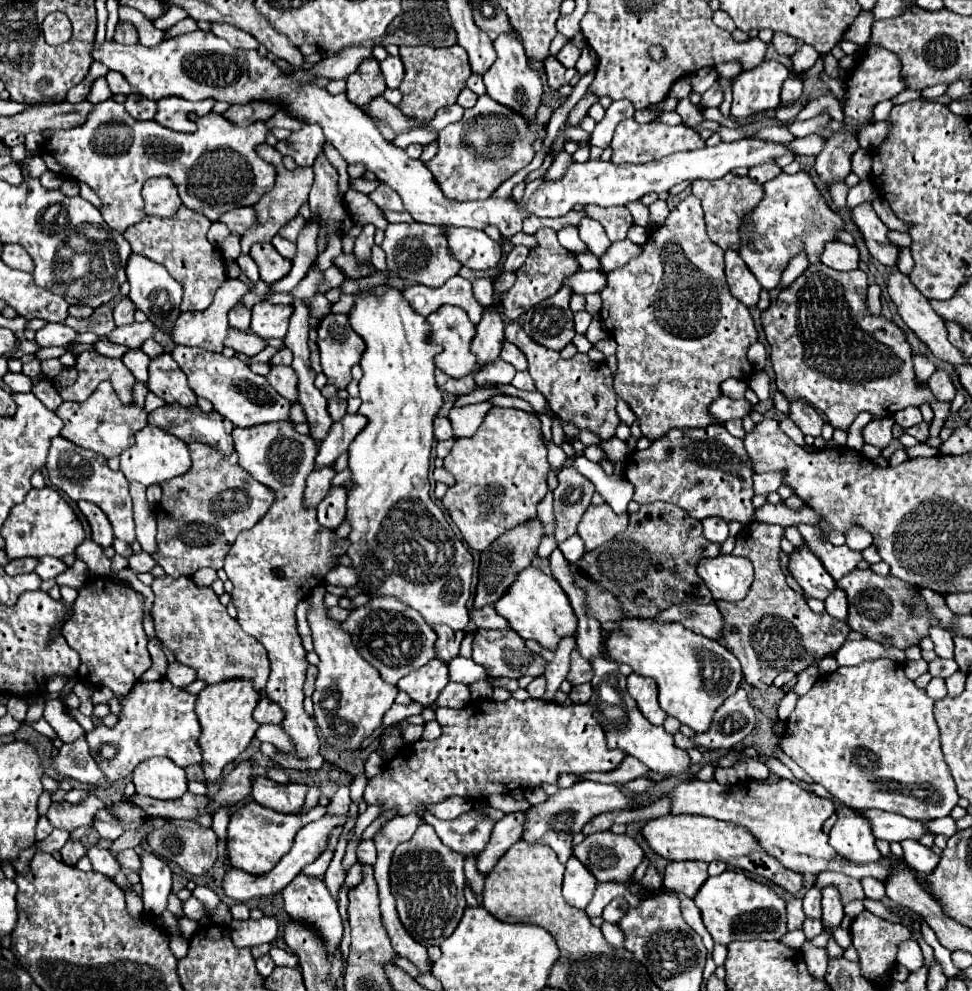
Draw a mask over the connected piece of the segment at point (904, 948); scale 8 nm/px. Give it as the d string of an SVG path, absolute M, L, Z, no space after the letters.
M907 940L901 942L899 946L899 954L897 954L897 962L901 966L905 966L907 970L915 970L923 966L923 956L921 956L921 948L915 940Z

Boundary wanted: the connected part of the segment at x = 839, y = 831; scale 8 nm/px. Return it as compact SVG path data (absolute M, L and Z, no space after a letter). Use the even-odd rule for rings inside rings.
M835 806L837 822L829 832L829 844L847 860L855 864L875 862L881 858L875 836L871 834L871 822L863 814L855 814L849 806Z

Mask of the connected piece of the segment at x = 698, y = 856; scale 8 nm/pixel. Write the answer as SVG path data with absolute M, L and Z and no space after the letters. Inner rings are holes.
M661 816L645 824L643 836L649 842L649 846L661 854L667 860L701 860L701 862L713 862L723 860L729 866L759 874L773 884L785 888L791 894L797 894L801 890L801 874L795 874L793 870L787 870L785 866L779 866L775 858L765 854L765 850L755 842L753 834L747 834L743 826L735 826L731 822L721 822L715 818L705 816Z

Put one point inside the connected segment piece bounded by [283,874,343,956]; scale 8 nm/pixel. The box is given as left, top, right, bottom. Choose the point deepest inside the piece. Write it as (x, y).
(306, 898)

